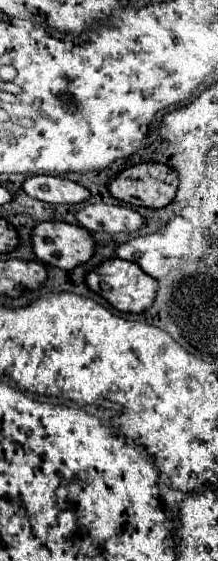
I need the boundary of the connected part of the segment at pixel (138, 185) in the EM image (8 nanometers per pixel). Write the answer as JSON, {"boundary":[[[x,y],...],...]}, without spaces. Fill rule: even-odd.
{"boundary":[[[138,163],[120,171],[108,183],[112,197],[132,207],[166,207],[176,195],[178,175],[162,163]]]}

